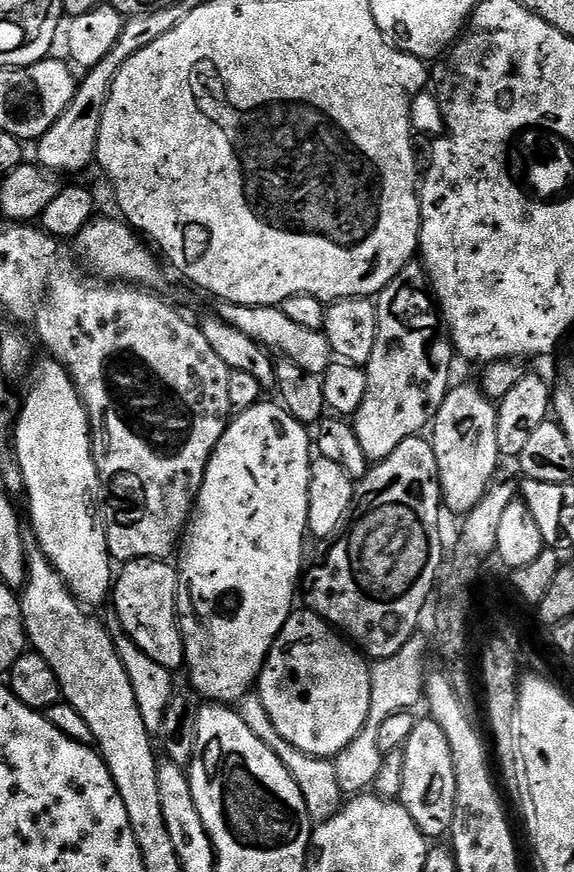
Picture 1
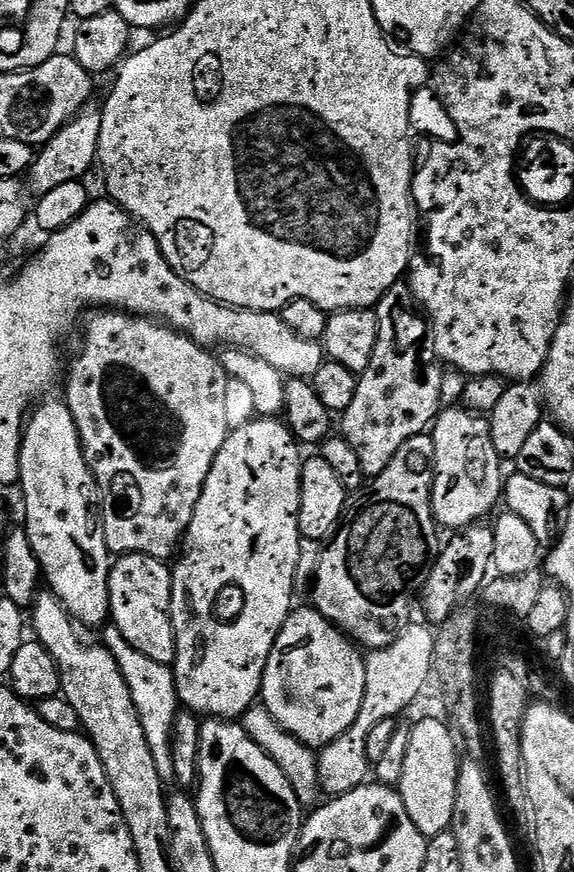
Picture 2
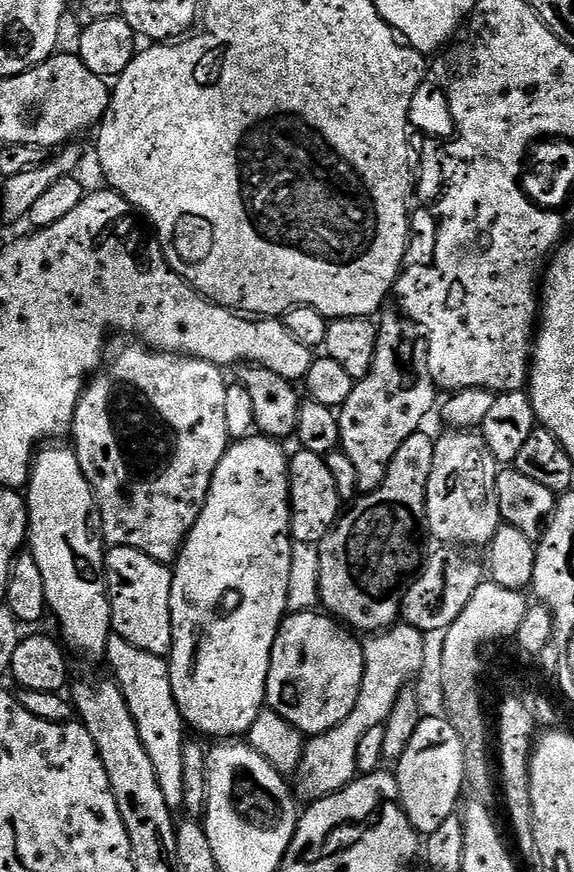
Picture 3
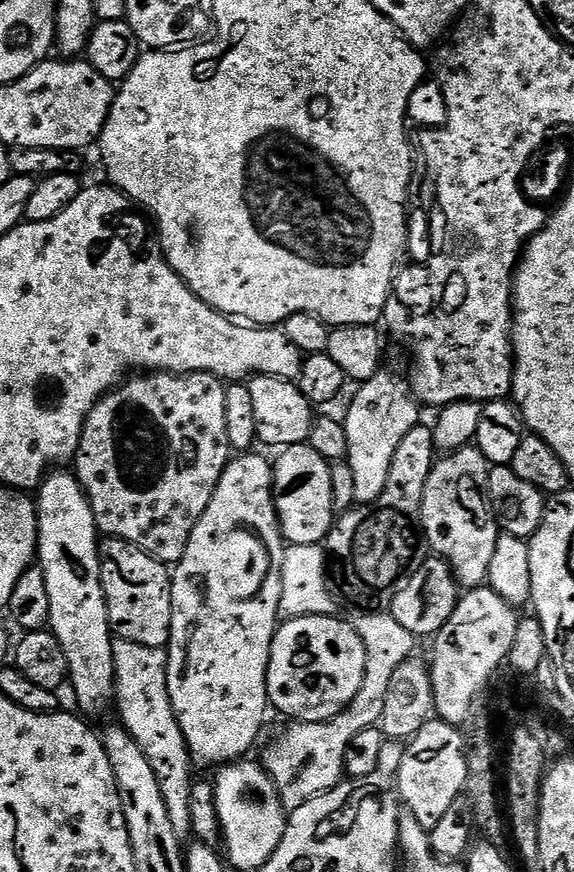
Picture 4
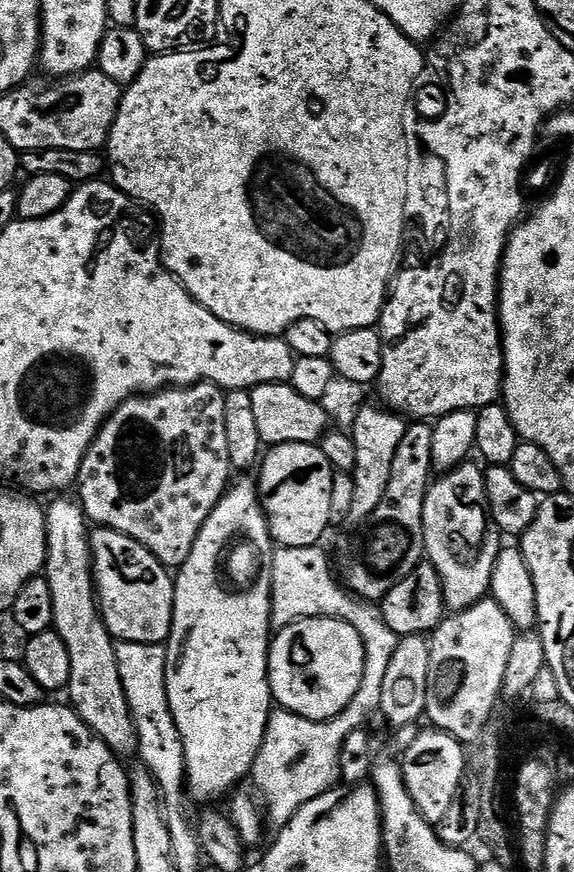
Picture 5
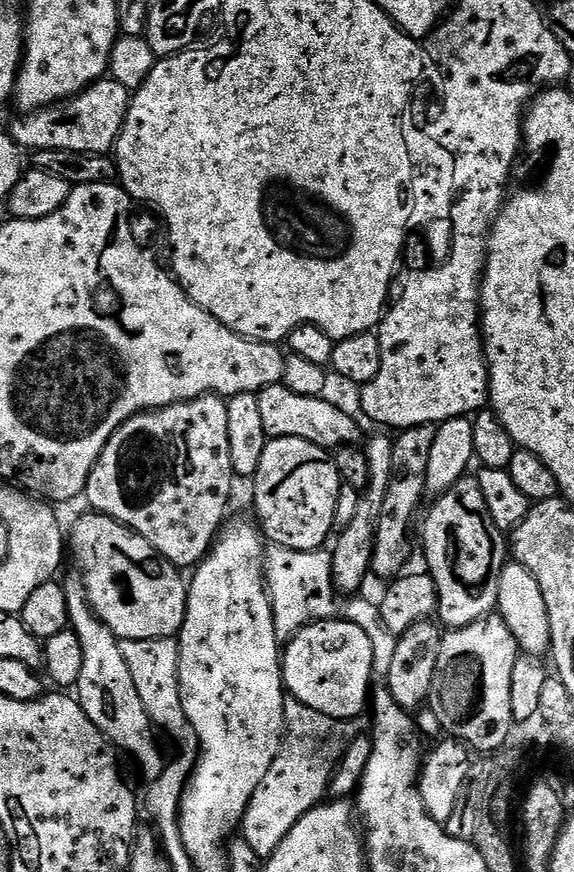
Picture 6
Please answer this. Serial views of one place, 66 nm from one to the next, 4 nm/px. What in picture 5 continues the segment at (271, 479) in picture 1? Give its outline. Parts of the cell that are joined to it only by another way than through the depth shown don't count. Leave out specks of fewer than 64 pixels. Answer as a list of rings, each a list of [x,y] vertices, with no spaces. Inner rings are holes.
[[[238,480],[225,492],[210,518],[206,518],[194,550],[190,550],[190,558],[180,565],[174,580],[176,594],[170,637],[172,657],[168,696],[180,731],[188,778],[187,791],[193,801],[218,802],[214,800],[220,800],[224,795],[227,797],[235,784],[252,776],[252,768],[256,765],[268,729],[268,711],[274,708],[274,693],[268,675],[268,649],[274,635],[274,541],[268,529],[268,518],[264,515],[264,506],[260,503],[257,481]]]

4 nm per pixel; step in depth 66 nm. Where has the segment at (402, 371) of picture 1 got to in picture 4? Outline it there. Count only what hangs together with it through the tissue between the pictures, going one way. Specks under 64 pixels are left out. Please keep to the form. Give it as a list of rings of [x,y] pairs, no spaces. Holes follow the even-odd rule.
[[[381,370],[374,374],[374,378],[363,381],[359,385],[356,397],[348,404],[348,413],[342,416],[342,423],[346,430],[346,450],[348,455],[346,462],[350,466],[350,471],[354,473],[354,498],[356,504],[372,504],[386,490],[386,482],[390,479],[390,466],[394,462],[394,453],[398,451],[398,446],[402,443],[402,438],[410,434],[421,423],[420,411],[422,405],[412,392],[412,385],[407,379],[388,370]]]

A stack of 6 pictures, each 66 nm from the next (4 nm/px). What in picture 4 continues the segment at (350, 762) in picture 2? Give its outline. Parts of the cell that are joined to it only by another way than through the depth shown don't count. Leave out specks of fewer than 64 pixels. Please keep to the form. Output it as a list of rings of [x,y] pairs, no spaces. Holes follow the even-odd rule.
[[[368,610],[363,614],[356,614],[356,617],[351,617],[350,623],[366,646],[368,674],[362,682],[362,690],[358,690],[354,702],[350,702],[342,718],[317,724],[293,723],[288,726],[292,728],[286,729],[281,734],[280,741],[268,752],[266,767],[285,809],[302,806],[324,792],[329,792],[345,779],[344,759],[350,742],[354,742],[354,734],[362,734],[362,730],[379,725],[386,690],[389,689],[394,670],[412,658],[417,651],[417,637],[396,622],[388,610]]]

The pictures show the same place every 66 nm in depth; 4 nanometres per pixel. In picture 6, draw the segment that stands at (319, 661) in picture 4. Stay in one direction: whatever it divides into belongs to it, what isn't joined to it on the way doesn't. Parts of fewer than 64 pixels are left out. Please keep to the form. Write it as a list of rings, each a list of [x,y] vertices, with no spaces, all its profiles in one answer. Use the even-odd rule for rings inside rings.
[[[343,618],[317,620],[291,637],[283,649],[282,671],[287,695],[341,722],[348,722],[363,712],[365,715],[373,687],[373,658],[372,643],[359,622],[351,624]]]

